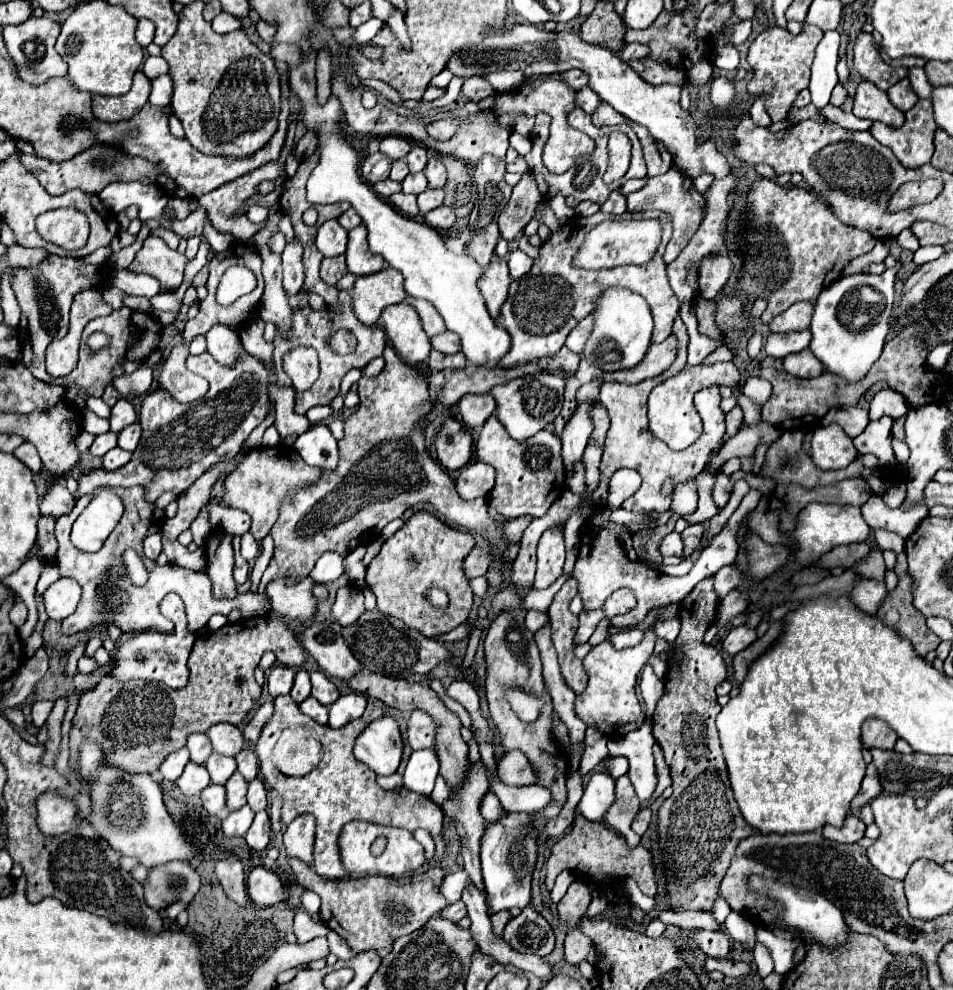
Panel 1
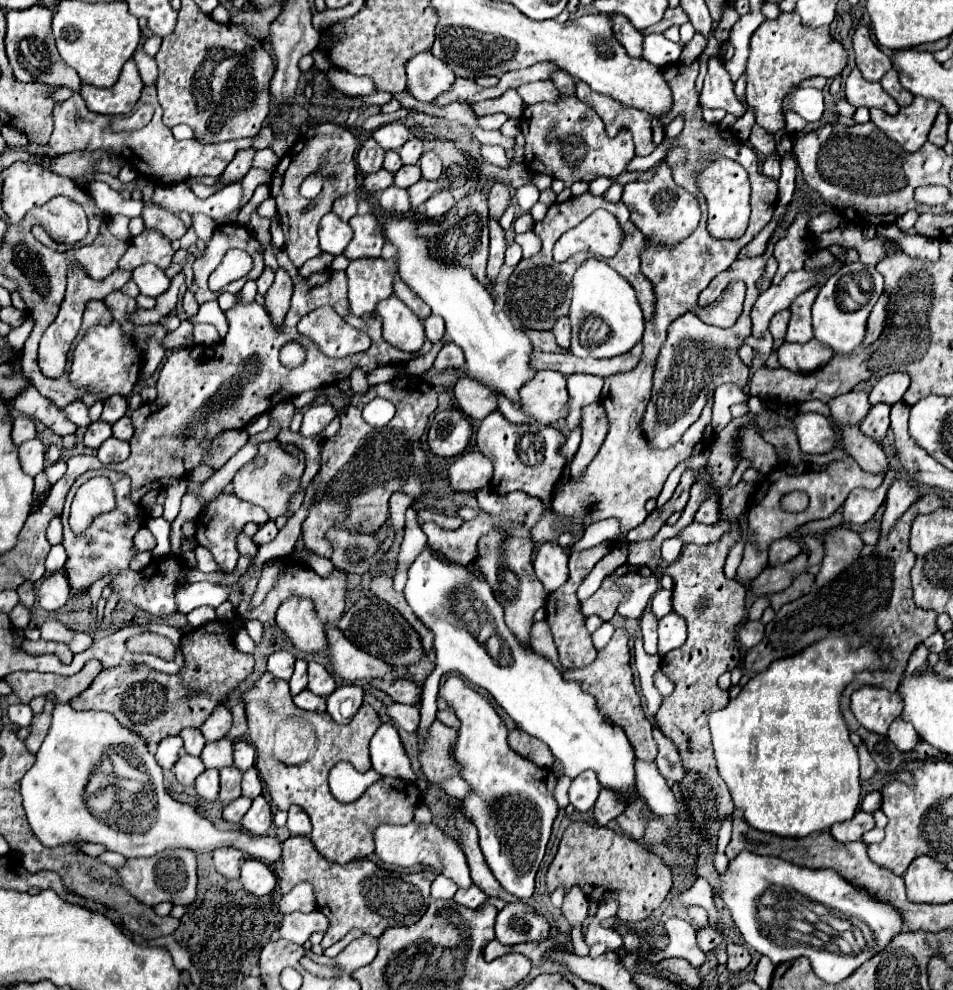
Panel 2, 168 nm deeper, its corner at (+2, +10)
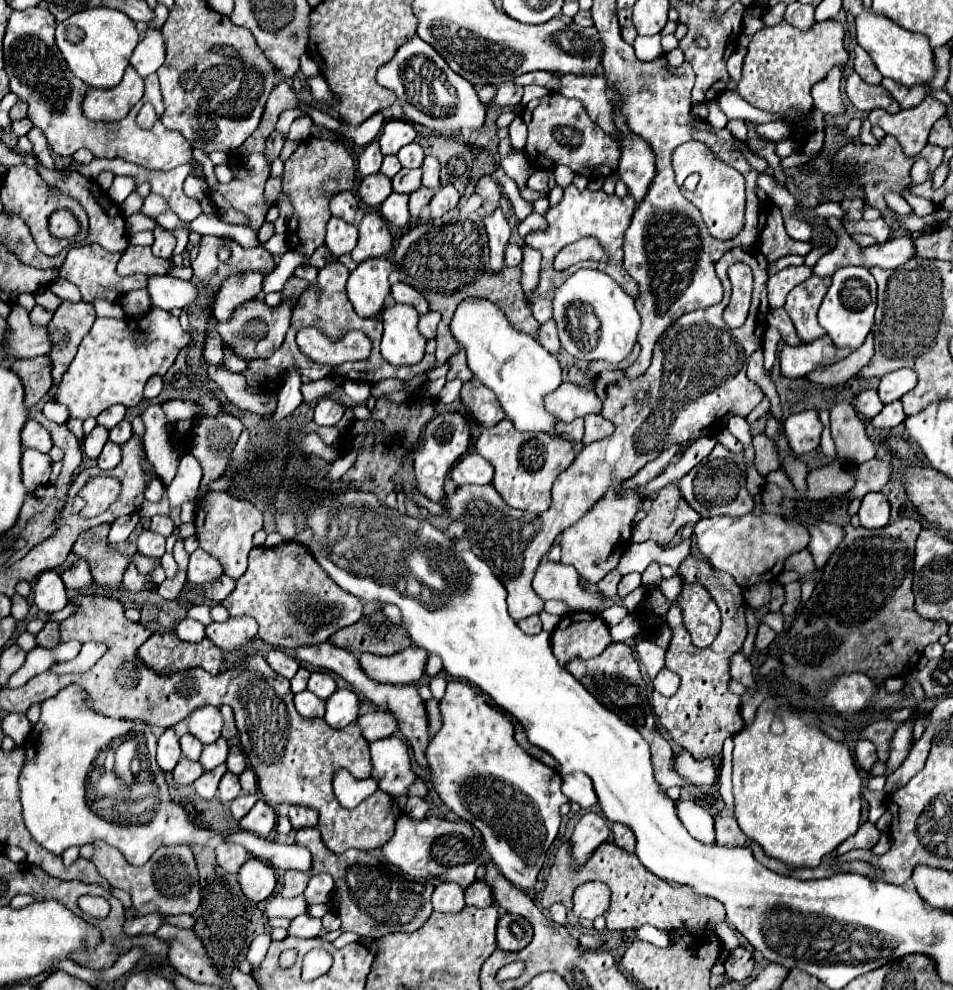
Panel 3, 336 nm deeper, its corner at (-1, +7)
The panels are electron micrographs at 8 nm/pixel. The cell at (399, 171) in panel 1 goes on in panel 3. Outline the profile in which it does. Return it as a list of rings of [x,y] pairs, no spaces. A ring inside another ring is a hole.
[[[387,155],[387,157],[383,159],[383,165],[381,165],[381,173],[383,173],[383,175],[393,177],[395,173],[399,173],[399,169],[401,169],[401,163],[399,163],[399,159],[397,159],[395,155]]]

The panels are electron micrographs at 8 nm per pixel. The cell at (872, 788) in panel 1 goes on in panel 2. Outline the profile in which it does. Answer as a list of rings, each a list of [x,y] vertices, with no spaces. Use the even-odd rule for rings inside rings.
[[[858,746],[858,756],[860,756],[860,780],[868,780],[876,774],[876,762],[868,754],[866,746]]]

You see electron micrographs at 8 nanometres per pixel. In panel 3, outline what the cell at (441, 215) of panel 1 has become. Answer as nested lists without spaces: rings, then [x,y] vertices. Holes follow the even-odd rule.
[[[443,185],[443,187],[439,187],[439,189],[435,191],[431,203],[429,203],[431,217],[437,219],[437,217],[441,217],[443,213],[451,211],[451,209],[457,205],[457,201],[459,201],[459,193],[457,193],[457,189],[455,189],[453,185]]]

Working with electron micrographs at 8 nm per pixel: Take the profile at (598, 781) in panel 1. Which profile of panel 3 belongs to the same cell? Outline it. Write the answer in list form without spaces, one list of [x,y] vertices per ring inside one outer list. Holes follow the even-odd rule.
[[[583,773],[565,775],[561,791],[563,791],[563,795],[567,795],[569,801],[579,803],[581,809],[589,809],[589,807],[593,807],[597,803],[597,795],[593,791],[593,783]]]

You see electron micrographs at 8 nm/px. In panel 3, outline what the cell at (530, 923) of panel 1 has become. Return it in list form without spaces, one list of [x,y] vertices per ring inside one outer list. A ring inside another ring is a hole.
[[[505,913],[497,923],[497,947],[503,951],[521,951],[531,943],[531,923],[519,915]]]

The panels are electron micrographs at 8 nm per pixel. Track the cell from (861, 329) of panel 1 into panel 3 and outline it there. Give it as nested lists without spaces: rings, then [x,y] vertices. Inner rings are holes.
[[[847,265],[841,267],[841,271],[835,271],[833,285],[829,287],[821,309],[819,309],[819,323],[825,327],[827,335],[833,339],[837,347],[849,347],[857,349],[867,333],[873,327],[873,315],[877,307],[877,283],[867,267],[855,267]]]

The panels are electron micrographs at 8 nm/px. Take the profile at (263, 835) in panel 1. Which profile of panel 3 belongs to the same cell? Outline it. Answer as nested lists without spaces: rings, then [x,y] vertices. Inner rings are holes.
[[[257,801],[253,805],[253,809],[239,821],[241,829],[251,831],[259,837],[267,837],[269,831],[275,827],[275,811],[271,805],[267,805],[265,801]]]

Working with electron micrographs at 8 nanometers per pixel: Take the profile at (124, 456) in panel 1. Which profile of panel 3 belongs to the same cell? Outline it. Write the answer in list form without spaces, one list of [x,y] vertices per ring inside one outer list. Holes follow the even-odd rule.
[[[107,441],[97,461],[99,461],[99,463],[97,463],[99,469],[103,469],[103,471],[117,467],[119,461],[121,461],[121,447],[115,445],[115,443],[111,443],[111,441]]]

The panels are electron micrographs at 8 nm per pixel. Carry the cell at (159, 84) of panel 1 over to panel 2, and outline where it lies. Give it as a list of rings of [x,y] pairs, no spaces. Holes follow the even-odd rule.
[[[138,48],[134,52],[134,60],[138,64],[138,70],[140,70],[140,78],[144,84],[156,84],[156,76],[158,76],[158,68],[156,68],[156,60],[146,56],[142,52],[142,48]]]

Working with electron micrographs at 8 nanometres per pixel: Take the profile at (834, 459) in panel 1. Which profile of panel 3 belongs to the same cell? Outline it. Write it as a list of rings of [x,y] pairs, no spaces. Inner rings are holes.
[[[817,411],[793,413],[785,419],[785,435],[787,435],[789,447],[795,455],[815,451],[819,447],[821,431],[823,431],[823,427],[821,427]]]

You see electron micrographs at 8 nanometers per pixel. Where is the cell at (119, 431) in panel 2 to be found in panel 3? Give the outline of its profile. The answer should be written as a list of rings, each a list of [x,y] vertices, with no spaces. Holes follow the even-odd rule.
[[[125,419],[109,431],[109,441],[117,443],[117,445],[123,445],[125,441],[129,441],[129,437],[131,437],[131,423]]]

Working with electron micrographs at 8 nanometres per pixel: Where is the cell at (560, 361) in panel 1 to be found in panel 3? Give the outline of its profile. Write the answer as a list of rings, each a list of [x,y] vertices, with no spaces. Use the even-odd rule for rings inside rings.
[[[469,215],[465,221],[451,221],[451,223],[425,223],[425,225],[417,225],[411,231],[407,231],[401,239],[399,245],[395,249],[395,257],[393,257],[393,265],[399,271],[399,281],[419,289],[423,293],[423,297],[429,301],[429,309],[439,311],[443,315],[439,327],[437,327],[437,365],[443,365],[451,355],[455,355],[459,351],[459,343],[455,341],[455,337],[451,335],[449,323],[451,323],[451,315],[455,313],[455,307],[459,307],[463,297],[477,297],[477,299],[489,299],[491,303],[495,303],[499,307],[499,311],[503,311],[511,323],[511,327],[515,327],[517,331],[529,333],[535,337],[539,323],[533,319],[531,315],[531,307],[527,307],[525,295],[521,291],[519,285],[519,277],[521,277],[521,267],[503,267],[501,271],[491,271],[487,267],[489,263],[489,247],[487,247],[487,233],[483,227],[483,219],[477,215]]]

